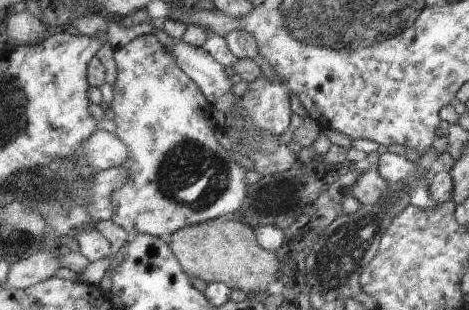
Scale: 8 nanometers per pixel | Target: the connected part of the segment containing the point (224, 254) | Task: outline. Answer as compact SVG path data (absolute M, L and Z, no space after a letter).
M217 218L182 228L172 234L167 242L184 273L207 284L223 282L232 290L239 288L247 294L260 294L281 274L278 258L259 246L254 228L239 224L233 218Z

